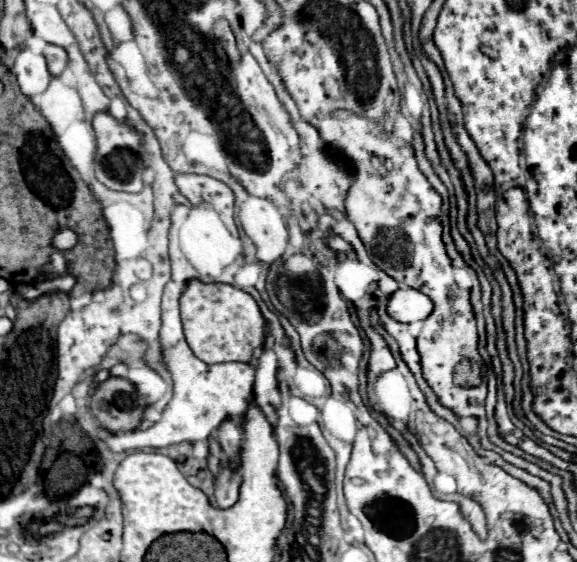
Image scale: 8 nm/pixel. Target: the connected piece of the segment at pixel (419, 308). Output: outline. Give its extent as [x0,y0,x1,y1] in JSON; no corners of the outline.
[386,286,432,322]

